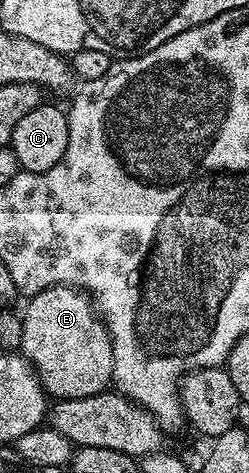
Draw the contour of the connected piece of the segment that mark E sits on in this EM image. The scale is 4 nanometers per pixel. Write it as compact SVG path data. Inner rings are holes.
M56 285L32 294L20 314L23 323L23 343L20 354L33 366L41 386L50 398L66 401L83 399L87 395L99 395L110 388L113 379L113 340L105 329L90 294L71 285Z

